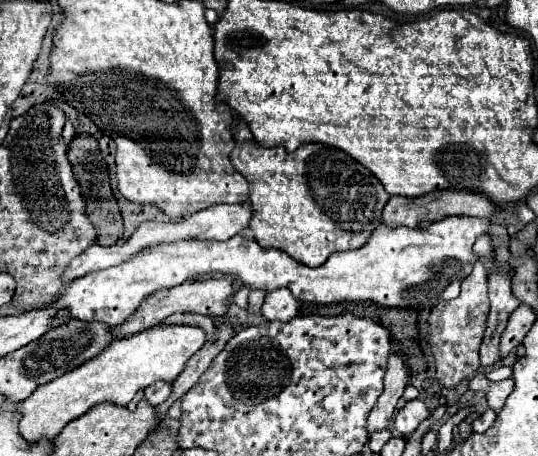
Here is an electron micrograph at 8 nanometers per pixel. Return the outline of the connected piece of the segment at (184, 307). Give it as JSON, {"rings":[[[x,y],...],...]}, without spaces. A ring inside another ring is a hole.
{"rings":[[[223,277],[223,279],[205,279],[205,281],[193,281],[193,283],[183,283],[181,287],[173,287],[173,291],[157,291],[157,295],[149,295],[145,303],[123,323],[113,329],[117,337],[121,335],[135,335],[141,333],[149,327],[155,327],[159,321],[173,313],[201,313],[201,315],[223,315],[227,311],[227,305],[233,295],[233,279]]]}

